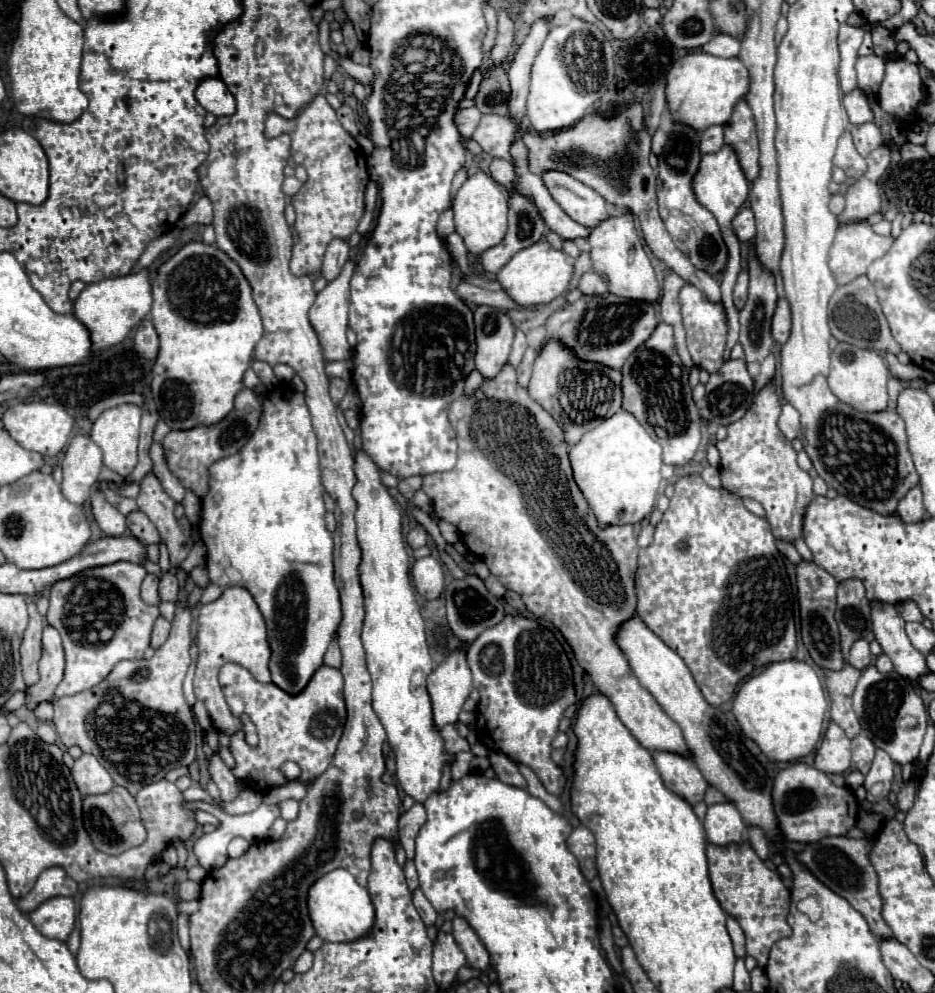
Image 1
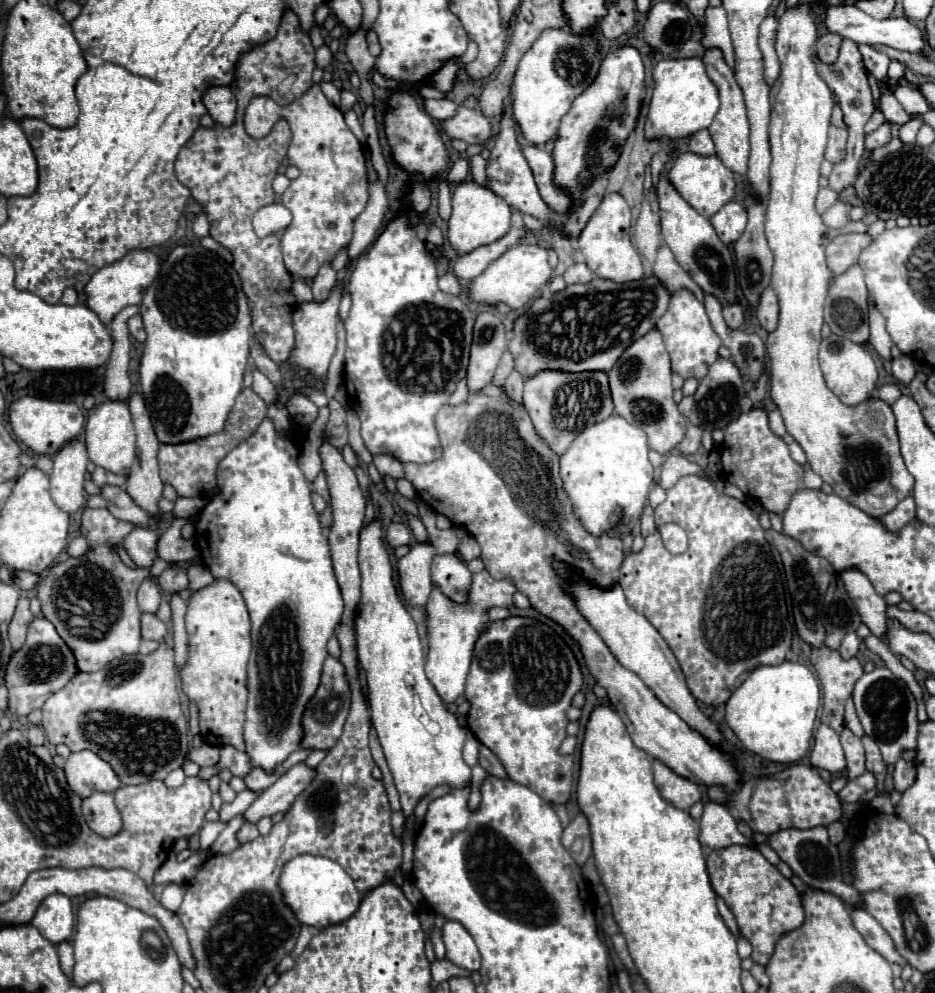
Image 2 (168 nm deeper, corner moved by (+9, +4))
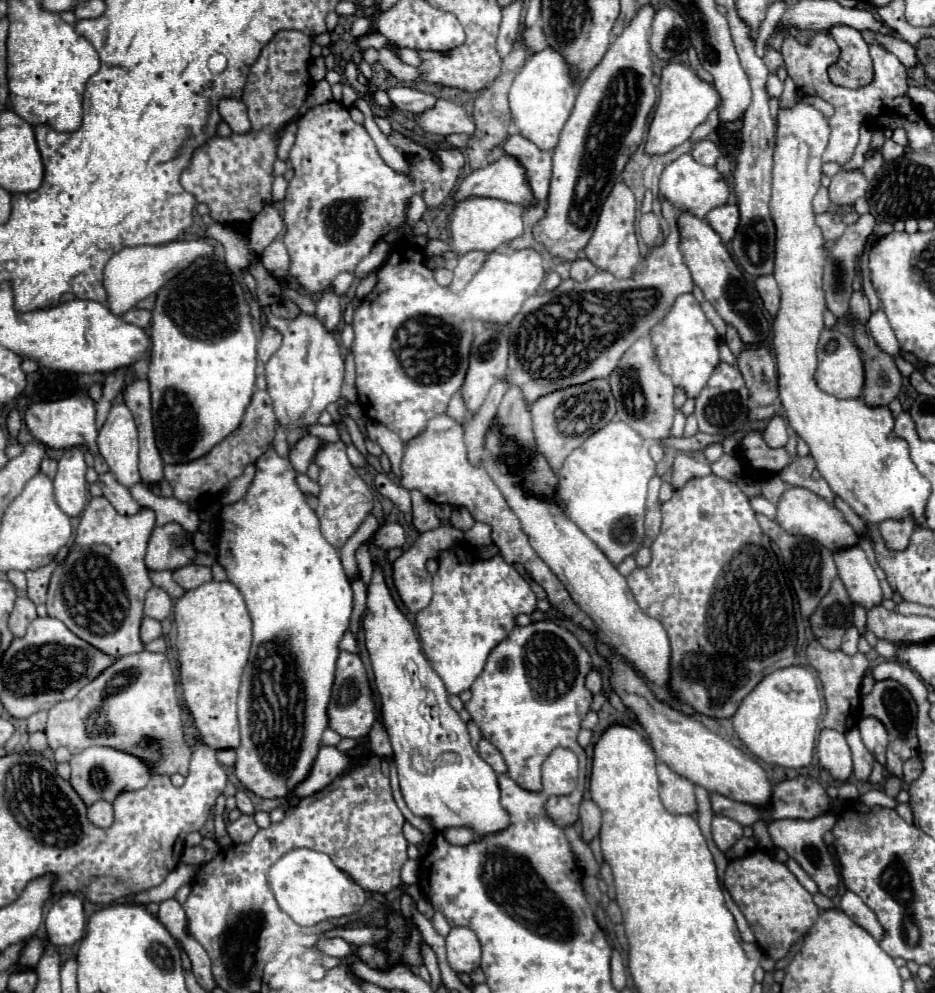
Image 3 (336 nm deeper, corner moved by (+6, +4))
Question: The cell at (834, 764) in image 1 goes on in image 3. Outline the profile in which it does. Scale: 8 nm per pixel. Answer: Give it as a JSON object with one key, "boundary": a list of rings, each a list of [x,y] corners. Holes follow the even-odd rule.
{"boundary":[[[822,728],[816,748],[820,766],[826,768],[834,776],[834,780],[846,782],[852,774],[852,758],[844,734],[830,728]]]}

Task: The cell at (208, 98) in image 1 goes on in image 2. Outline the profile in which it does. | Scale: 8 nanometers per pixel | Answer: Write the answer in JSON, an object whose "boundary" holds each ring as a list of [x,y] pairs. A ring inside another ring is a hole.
{"boundary":[[[213,86],[205,92],[203,104],[207,106],[211,118],[221,124],[229,126],[235,120],[235,110],[237,110],[237,100],[233,92],[227,86]]]}

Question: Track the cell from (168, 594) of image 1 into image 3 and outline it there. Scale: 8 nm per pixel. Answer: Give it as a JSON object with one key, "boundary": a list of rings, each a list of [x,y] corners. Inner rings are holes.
{"boundary":[[[196,564],[182,566],[182,568],[174,570],[172,574],[174,574],[174,582],[178,582],[184,590],[198,588],[200,584],[204,584],[204,582],[210,582],[210,580],[212,580],[210,568],[206,568],[206,566],[196,566]]]}

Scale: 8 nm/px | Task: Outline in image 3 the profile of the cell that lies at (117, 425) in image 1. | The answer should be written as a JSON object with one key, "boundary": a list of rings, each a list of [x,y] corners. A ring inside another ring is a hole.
{"boundary":[[[114,404],[98,432],[98,450],[110,472],[126,488],[140,482],[138,474],[138,430],[126,404]]]}

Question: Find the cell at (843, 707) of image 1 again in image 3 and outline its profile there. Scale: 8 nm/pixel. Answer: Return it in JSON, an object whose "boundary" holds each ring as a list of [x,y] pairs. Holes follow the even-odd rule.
{"boundary":[[[810,642],[808,650],[806,650],[806,658],[808,664],[812,668],[816,668],[818,678],[822,682],[824,688],[824,700],[826,700],[826,716],[824,716],[824,726],[826,728],[834,728],[838,732],[848,732],[848,728],[854,728],[860,720],[860,680],[864,670],[868,668],[868,660],[864,654],[854,654],[848,656],[842,650],[826,650],[820,642]]]}

